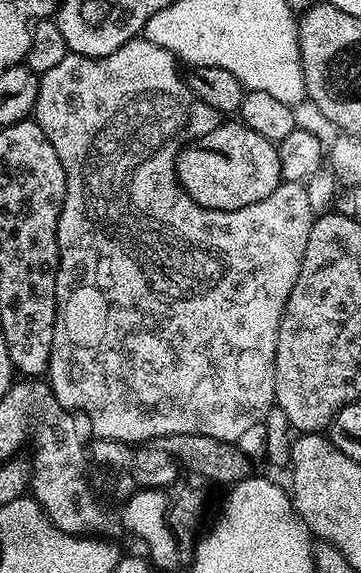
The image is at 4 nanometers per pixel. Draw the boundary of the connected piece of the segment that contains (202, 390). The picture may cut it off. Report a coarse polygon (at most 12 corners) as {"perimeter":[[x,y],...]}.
{"perimeter":[[165,47],[68,52],[49,384],[96,435],[238,443],[313,214],[179,184]]}

